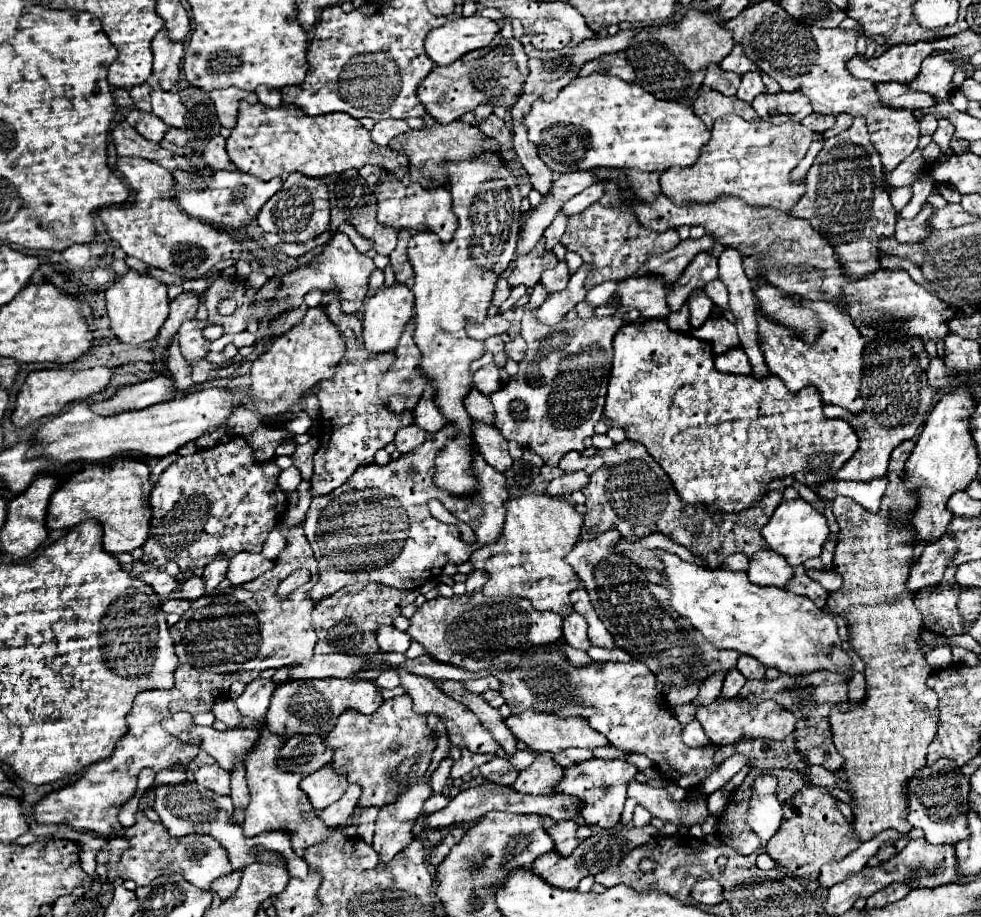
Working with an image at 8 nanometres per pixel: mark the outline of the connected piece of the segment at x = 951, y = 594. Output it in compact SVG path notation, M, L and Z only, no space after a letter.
M945 574L939 586L919 590L915 594L915 606L923 616L923 628L941 636L965 634L965 622L957 607L962 588L955 588L955 574Z

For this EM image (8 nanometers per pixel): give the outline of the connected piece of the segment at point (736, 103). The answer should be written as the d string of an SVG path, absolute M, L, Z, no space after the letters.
M715 90L703 92L695 102L693 102L693 112L705 122L707 128L713 126L713 122L725 114L737 114L745 118L747 122L757 122L761 120L753 106L749 102L741 102L737 96L723 96Z

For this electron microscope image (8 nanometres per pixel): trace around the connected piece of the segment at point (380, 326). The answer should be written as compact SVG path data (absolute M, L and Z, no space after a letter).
M393 284L379 288L369 300L365 300L363 308L363 340L369 352L391 352L397 346L397 338L401 336L401 326L409 322L413 316L413 292L405 284Z

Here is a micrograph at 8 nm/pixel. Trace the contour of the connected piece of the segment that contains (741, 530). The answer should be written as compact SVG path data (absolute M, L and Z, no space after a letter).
M625 440L617 446L613 446L611 450L597 450L597 454L603 456L605 460L605 466L597 472L591 474L589 478L589 486L583 490L585 494L585 508L587 508L587 514L583 516L585 522L583 522L583 530L581 530L581 538L583 540L589 540L589 538L595 538L597 534L605 532L607 528L617 528L621 532L623 538L641 538L645 534L651 534L651 532L661 532L669 538L673 538L677 544L685 546L691 554L695 554L697 558L701 558L707 566L721 566L723 560L731 554L745 554L745 556L753 556L757 554L759 550L765 550L767 544L763 542L763 536L761 536L761 530L763 526L769 522L773 510L781 504L781 498L783 498L783 490L773 490L773 482L767 486L767 492L761 496L761 500L753 502L747 510L741 510L741 512L711 512L707 506L703 504L687 504L679 498L679 494L675 492L675 488L671 486L669 478L665 476L665 470L649 456L649 452L645 450L645 446L641 446L639 442L631 442L631 440Z

